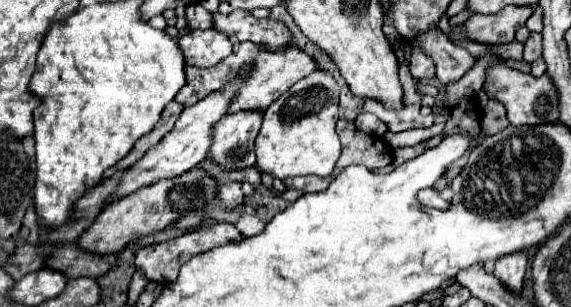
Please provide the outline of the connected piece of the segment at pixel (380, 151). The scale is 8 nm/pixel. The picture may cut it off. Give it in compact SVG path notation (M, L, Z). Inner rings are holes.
M339 120L337 134L343 144L343 166L363 164L369 170L391 164L391 150L379 136L357 132L353 122Z

